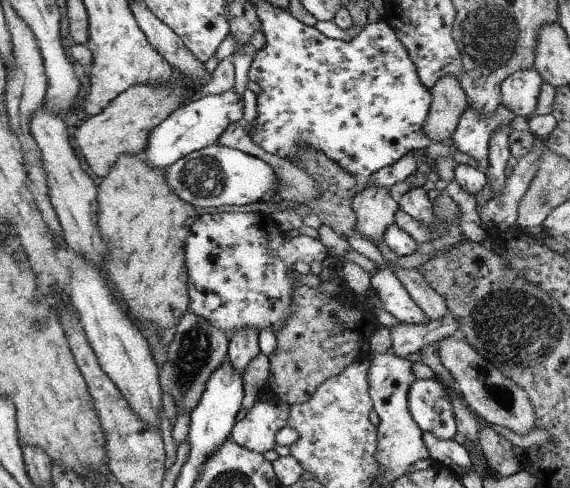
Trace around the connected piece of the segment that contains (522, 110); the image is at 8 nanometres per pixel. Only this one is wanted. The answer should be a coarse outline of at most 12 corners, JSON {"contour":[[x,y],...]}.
{"contour":[[518,70],[501,86],[501,104],[517,116],[538,105],[543,79]]}

